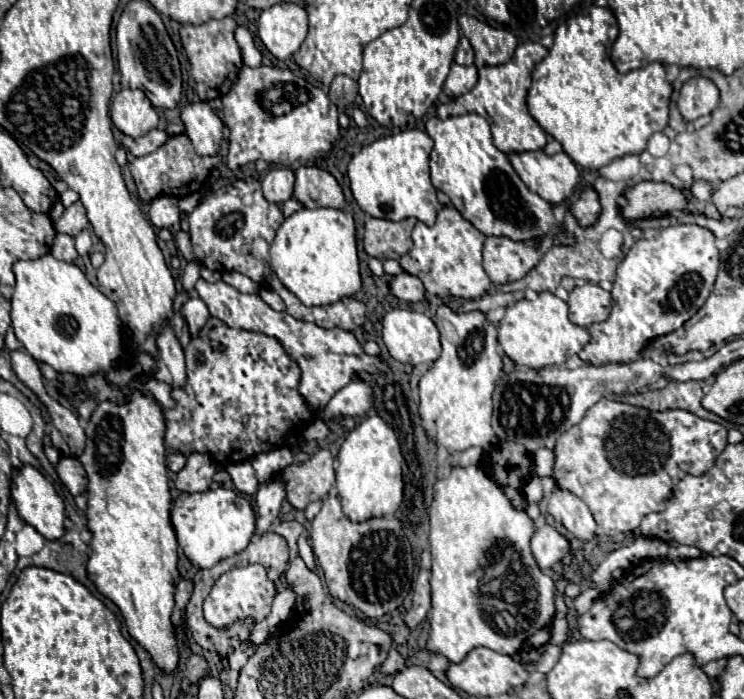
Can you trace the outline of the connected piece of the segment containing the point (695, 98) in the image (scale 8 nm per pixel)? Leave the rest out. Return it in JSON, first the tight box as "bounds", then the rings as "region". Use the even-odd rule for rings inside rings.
{"bounds":[677,76,719,122],"region":[[[695,76],[687,80],[677,100],[679,112],[687,122],[693,122],[699,116],[711,114],[717,104],[719,104],[719,88],[705,76]]]}

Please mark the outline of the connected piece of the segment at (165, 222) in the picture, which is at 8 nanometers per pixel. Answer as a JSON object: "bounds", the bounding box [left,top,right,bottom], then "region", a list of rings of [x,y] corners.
{"bounds":[149,196,181,228],"region":[[[159,196],[149,206],[149,220],[157,228],[177,228],[181,220],[181,212],[177,206],[177,198]]]}

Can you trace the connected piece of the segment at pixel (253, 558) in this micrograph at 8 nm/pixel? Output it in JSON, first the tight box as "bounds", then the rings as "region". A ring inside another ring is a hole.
{"bounds":[241,532,289,582],"region":[[[275,532],[253,538],[241,554],[245,554],[243,562],[247,560],[247,562],[263,564],[269,580],[273,580],[273,582],[279,580],[279,576],[287,570],[287,564],[289,564],[287,540]]]}

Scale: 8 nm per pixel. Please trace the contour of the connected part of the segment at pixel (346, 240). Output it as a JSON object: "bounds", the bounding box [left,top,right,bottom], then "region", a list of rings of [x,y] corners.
{"bounds":[271,208,361,306],"region":[[[301,208],[285,218],[271,244],[271,268],[305,306],[327,306],[361,288],[353,216],[335,208]]]}

